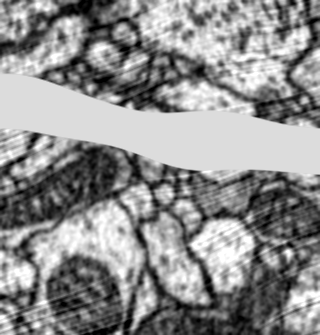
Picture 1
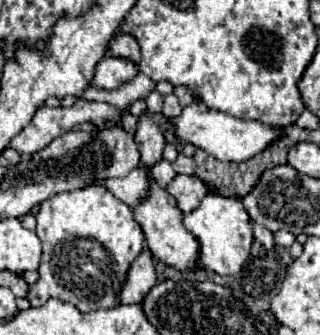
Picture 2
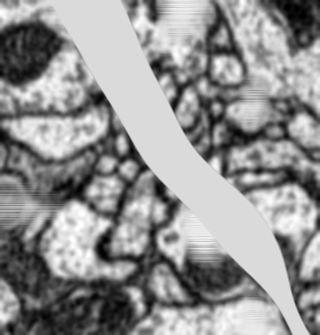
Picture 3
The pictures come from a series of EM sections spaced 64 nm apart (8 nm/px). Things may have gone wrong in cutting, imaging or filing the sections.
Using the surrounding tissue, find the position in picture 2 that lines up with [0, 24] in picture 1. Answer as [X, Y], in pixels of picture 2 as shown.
[0, 52]

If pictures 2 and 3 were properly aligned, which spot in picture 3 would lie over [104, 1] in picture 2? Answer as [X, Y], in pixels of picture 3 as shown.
[242, 1]

